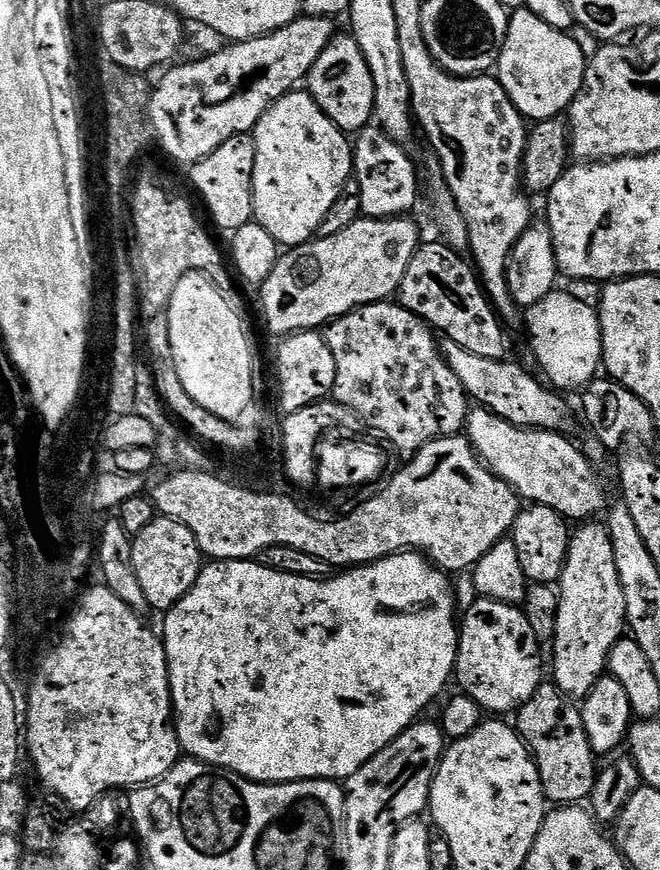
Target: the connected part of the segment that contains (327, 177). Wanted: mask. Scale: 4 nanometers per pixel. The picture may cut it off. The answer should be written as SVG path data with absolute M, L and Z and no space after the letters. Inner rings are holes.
M293 90L287 96L283 96L281 100L276 100L265 110L262 118L255 126L254 139L256 141L256 157L254 158L254 174L252 175L252 215L255 223L261 224L266 230L266 234L270 234L270 238L274 238L276 243L281 246L295 246L308 243L309 240L313 239L321 231L324 219L330 214L331 207L338 202L340 196L345 194L348 182L353 179L354 144L350 139L349 133L342 131L338 126L334 126L334 122L330 122L330 118L322 110L322 106L318 106L318 102L314 102L314 98L307 90Z

